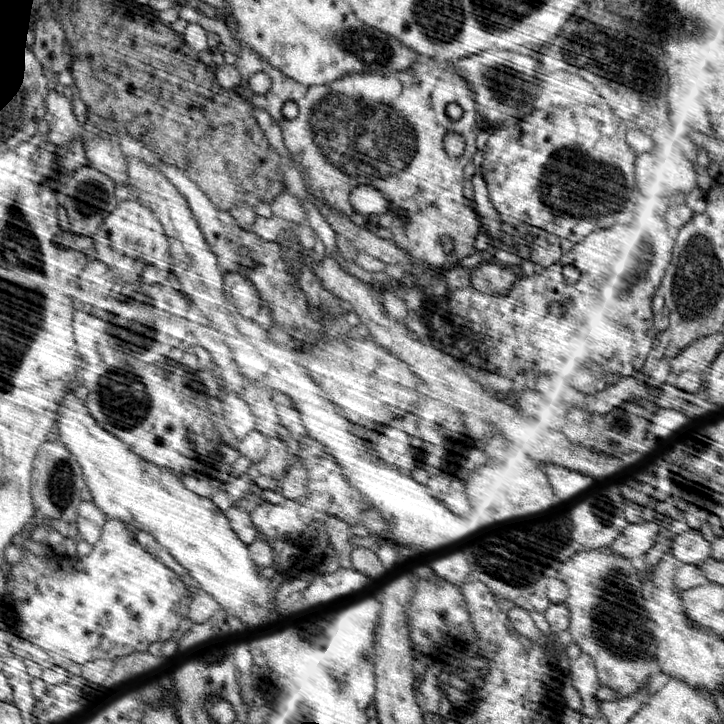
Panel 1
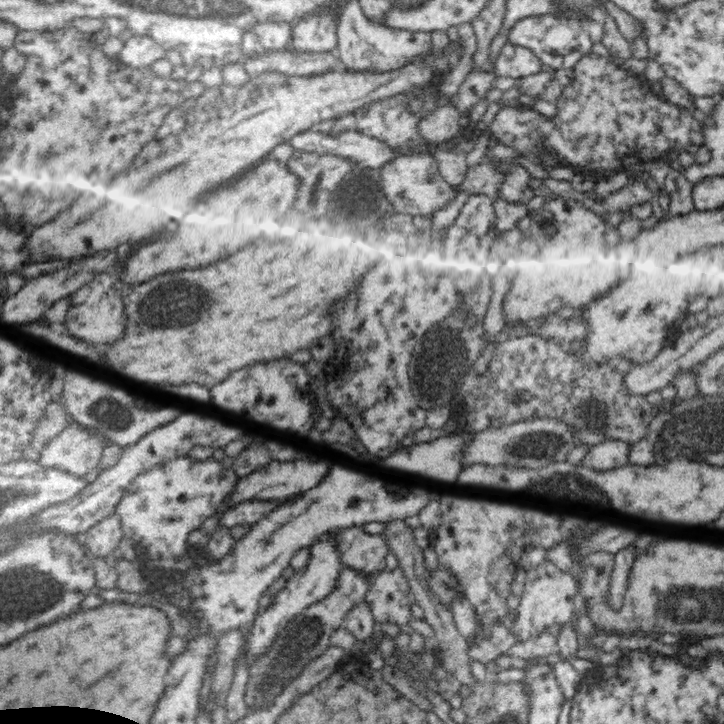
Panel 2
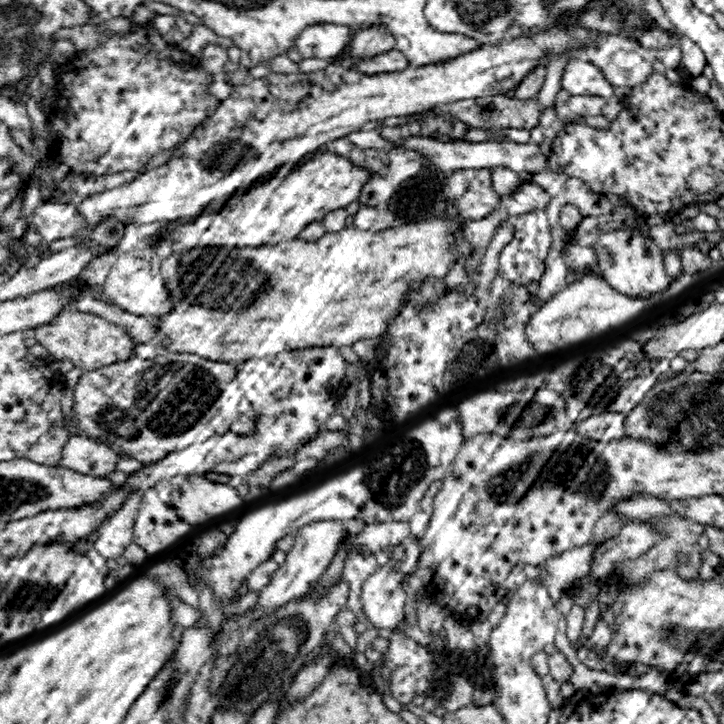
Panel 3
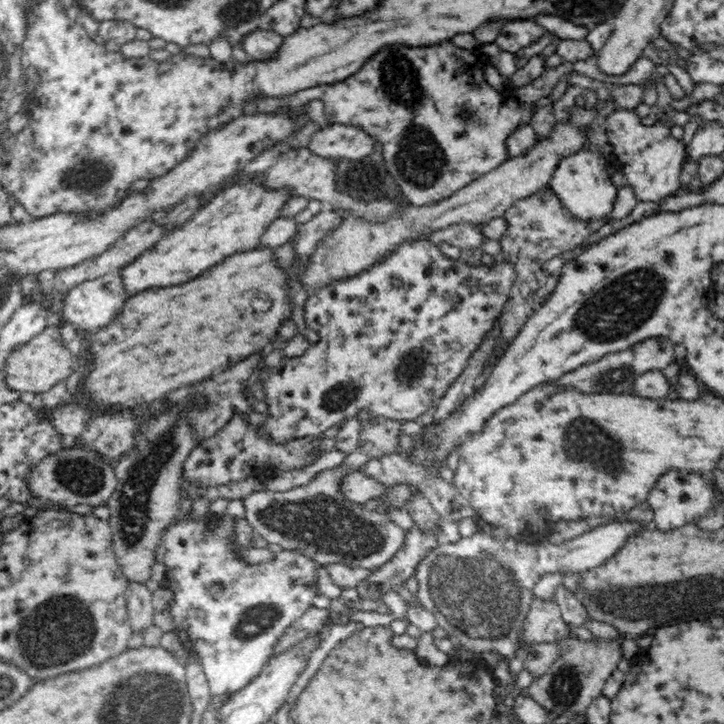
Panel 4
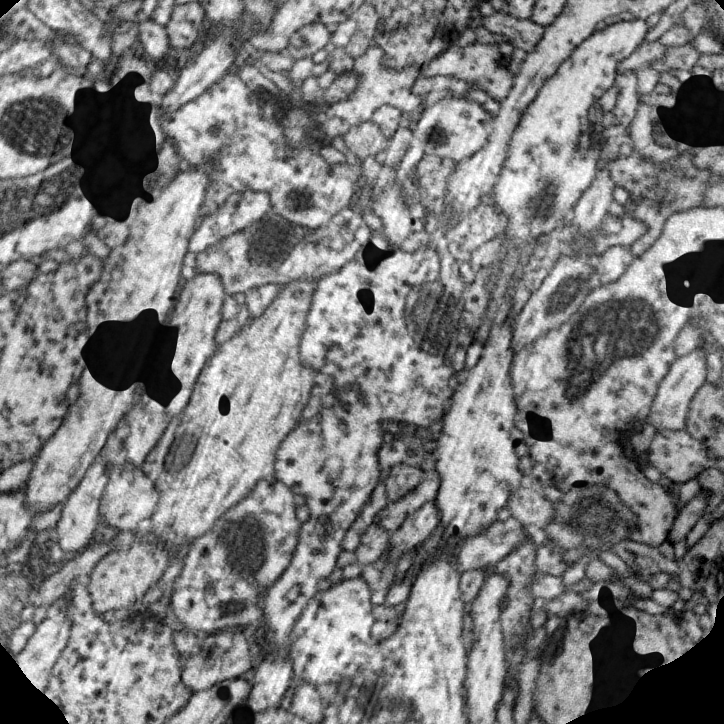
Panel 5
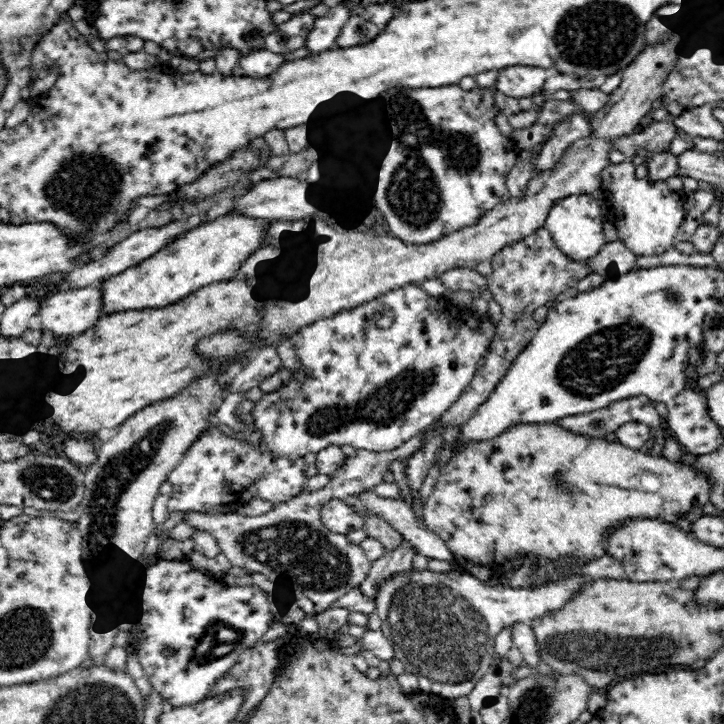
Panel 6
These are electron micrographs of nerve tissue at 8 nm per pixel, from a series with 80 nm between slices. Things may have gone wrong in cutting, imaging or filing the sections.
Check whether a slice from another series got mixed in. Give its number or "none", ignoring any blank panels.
1

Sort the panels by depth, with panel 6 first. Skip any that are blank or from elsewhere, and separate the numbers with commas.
6, 4, 5, 2, 3

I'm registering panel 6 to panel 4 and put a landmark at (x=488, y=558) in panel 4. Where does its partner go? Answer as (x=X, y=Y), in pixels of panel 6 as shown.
(x=453, y=598)

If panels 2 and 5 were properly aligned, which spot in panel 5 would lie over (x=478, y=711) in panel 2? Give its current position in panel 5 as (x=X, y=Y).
(x=698, y=582)

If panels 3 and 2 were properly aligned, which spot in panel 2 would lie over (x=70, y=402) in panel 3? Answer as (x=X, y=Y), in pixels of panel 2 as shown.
(x=57, y=394)

